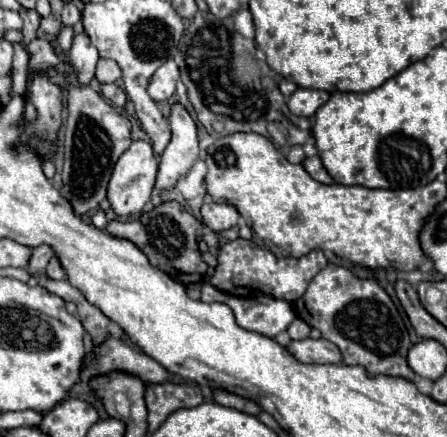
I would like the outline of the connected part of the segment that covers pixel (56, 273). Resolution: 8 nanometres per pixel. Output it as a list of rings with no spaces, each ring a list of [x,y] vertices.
[[[52,258],[52,260],[48,262],[44,274],[46,274],[48,278],[52,278],[52,280],[64,280],[64,278],[66,278],[66,274],[64,274],[64,270],[62,270],[58,258]]]

